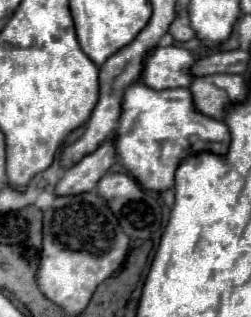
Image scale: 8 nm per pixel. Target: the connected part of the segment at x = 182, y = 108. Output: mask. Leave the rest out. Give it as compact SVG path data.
M132 84L124 92L122 102L122 116L120 124L114 132L116 138L116 154L120 156L122 164L128 168L128 172L148 190L164 192L174 186L174 174L176 168L194 154L200 152L212 152L218 156L224 156L228 152L228 126L220 120L214 120L210 116L204 116L196 110L192 94L188 88L174 88L174 90L152 90L146 84Z

